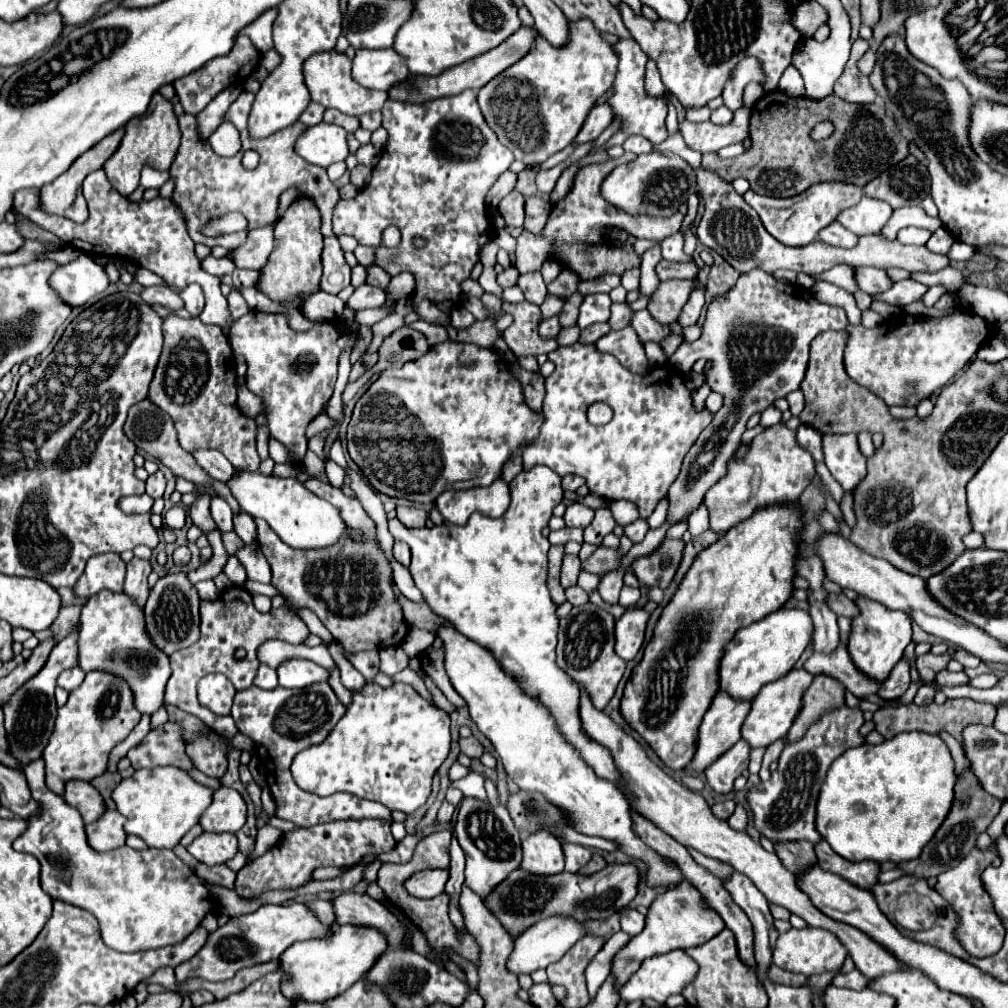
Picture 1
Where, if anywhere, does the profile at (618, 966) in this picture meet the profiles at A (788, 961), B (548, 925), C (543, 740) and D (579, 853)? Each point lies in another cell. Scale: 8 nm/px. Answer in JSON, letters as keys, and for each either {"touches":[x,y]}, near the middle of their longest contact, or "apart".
{"A":"apart","B":"apart","C":{"touches":[675,886]},"D":"apart"}

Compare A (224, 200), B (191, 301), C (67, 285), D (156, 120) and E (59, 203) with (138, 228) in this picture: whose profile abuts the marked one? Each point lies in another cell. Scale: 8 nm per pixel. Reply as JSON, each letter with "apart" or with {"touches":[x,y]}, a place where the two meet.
{"A":{"touches":[183,219]},"B":{"touches":[203,294]},"C":{"touches":[88,253]},"D":{"touches":[111,184]},"E":{"touches":[64,215]}}

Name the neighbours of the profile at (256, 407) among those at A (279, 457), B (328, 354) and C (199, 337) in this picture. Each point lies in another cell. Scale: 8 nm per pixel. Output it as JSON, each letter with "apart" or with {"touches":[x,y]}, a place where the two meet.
{"A":"apart","B":{"touches":[257,395]},"C":{"touches":[239,406]}}

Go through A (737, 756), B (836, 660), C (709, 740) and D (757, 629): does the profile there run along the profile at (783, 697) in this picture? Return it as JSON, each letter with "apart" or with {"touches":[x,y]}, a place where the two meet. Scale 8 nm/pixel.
{"A":{"touches":[747,743]},"B":{"touches":[808,671]},"C":{"touches":[744,719]},"D":{"touches":[772,681]}}

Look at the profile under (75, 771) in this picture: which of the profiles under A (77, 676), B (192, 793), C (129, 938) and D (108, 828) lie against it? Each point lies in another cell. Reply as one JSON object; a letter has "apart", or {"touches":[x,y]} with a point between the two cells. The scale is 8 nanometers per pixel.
{"A":{"touches":[79,684]},"B":"apart","C":{"touches":[45,782]},"D":"apart"}

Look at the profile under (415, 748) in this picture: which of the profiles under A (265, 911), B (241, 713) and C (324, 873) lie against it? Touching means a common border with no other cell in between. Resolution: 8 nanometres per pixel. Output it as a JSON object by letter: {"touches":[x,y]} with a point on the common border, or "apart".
{"A":"apart","B":{"touches":[332,793]},"C":"apart"}

